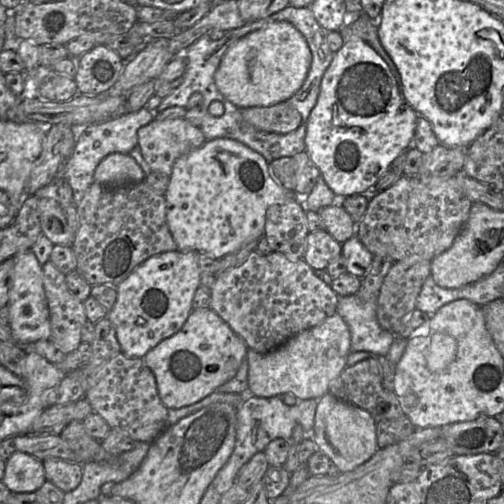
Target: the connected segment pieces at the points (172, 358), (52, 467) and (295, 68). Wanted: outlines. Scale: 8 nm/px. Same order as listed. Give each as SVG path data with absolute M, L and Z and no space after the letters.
M209 307L193 309L183 327L152 348L143 360L155 375L162 403L171 409L194 404L232 379L247 351L244 341Z
M58 458L43 461L45 479L59 487L64 493L77 488L82 480L83 467L79 463Z
M275 21L232 44L214 74L222 95L239 108L266 107L287 101L303 85L312 62L305 37L289 22Z

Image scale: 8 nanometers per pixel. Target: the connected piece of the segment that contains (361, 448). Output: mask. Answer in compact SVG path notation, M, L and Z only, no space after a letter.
M329 392L318 400L312 437L318 449L328 456L342 473L352 471L369 460L379 448L376 422L372 414Z

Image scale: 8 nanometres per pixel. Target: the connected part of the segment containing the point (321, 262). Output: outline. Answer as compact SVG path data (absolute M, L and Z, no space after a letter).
M325 229L309 232L304 260L312 269L325 269L341 254L342 244Z

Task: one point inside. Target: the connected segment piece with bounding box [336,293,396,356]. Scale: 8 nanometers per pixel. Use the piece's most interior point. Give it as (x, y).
(366, 333)

